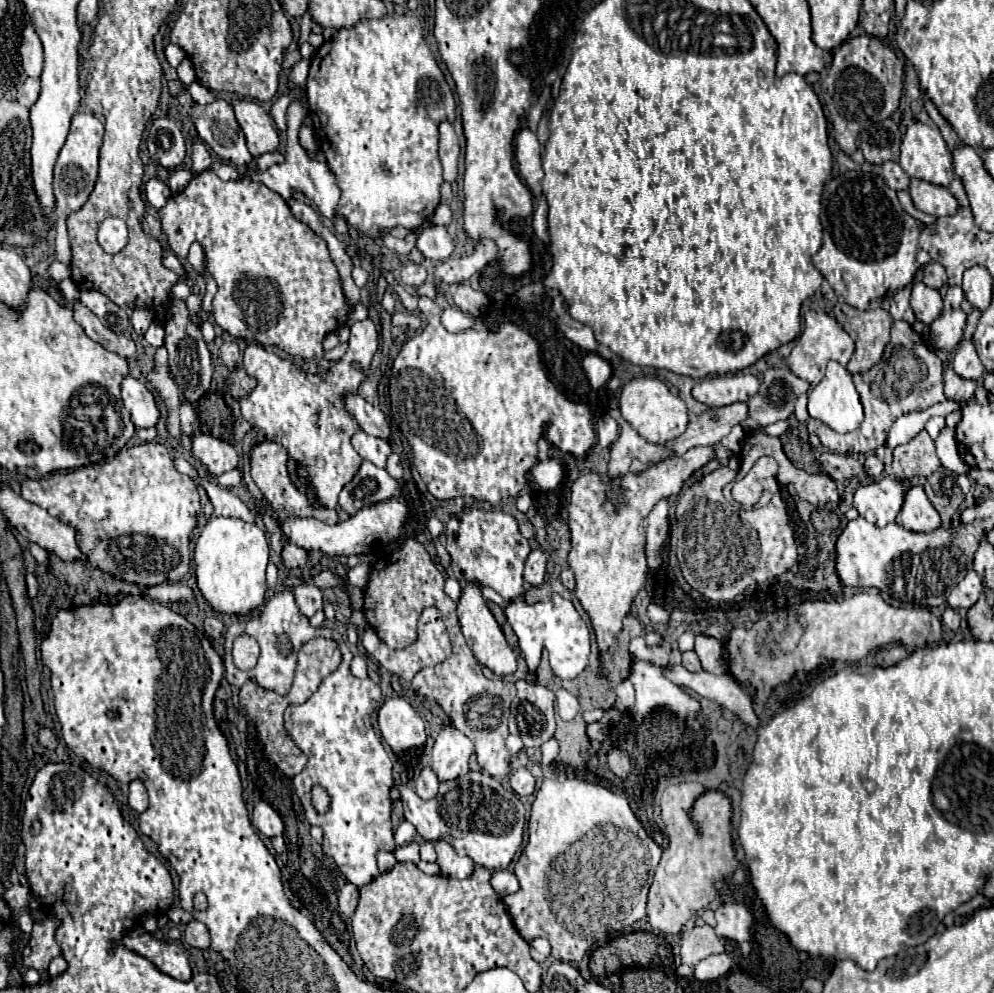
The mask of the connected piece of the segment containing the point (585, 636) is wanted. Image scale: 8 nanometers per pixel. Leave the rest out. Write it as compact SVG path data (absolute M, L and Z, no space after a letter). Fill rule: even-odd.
M555 594L551 600L531 606L523 598L517 598L515 602L511 602L511 606L505 608L505 614L519 638L519 646L523 650L523 658L529 672L536 671L543 646L547 646L547 650L551 652L551 660L559 660L559 662L551 662L551 670L559 678L575 678L585 670L589 662L589 628L567 598ZM565 618L567 618L567 628L565 628Z

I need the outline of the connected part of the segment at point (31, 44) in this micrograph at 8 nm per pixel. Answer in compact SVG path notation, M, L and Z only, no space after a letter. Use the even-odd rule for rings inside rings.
M27 24L27 28L23 30L23 42L21 42L19 54L21 54L21 64L27 76L39 80L43 72L43 46L31 24Z

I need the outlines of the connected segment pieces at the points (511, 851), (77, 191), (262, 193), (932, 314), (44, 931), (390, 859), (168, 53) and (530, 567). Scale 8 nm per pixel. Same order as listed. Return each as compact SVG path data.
M467 772L455 780L439 784L439 792L431 800L421 800L406 784L399 788L404 818L415 827L423 840L445 840L457 854L469 856L475 864L489 870L503 870L521 850L525 824L525 808L519 796L493 780L485 772Z
M77 112L71 130L67 136L67 142L63 144L57 164L55 164L55 180L53 180L53 192L55 192L55 258L59 262L69 264L71 262L71 242L67 234L67 218L69 214L77 212L93 192L93 186L97 182L97 162L99 162L99 148L103 138L103 124L91 114L91 112Z
M205 170L205 172L197 174L197 176L193 176L193 180L187 184L187 188L183 192L179 192L177 196L171 196L167 200L167 204L159 210L159 216L161 216L163 232L167 234L169 248L179 258L187 256L187 250L189 250L193 240L201 242L201 246L205 248L205 252L207 252L207 268L209 268L209 272L213 274L213 278L215 278L215 282L219 286L217 288L217 296L213 300L213 316L215 316L215 322L225 332L229 332L233 338L243 338L245 342L257 342L261 346L277 346L283 352L291 354L293 358L321 360L321 356L323 356L323 340L327 338L327 334L331 334L331 332L335 332L335 330L339 330L339 328L343 328L347 324L349 314L351 314L351 306L347 304L347 298L345 298L345 292L343 292L343 284L341 284L337 266L331 260L327 242L319 234L315 234L307 224L303 224L297 218L293 218L287 202L279 194L275 194L273 190L267 190L267 186L263 186L261 182L253 182L253 180L229 180L229 182L223 182L215 172Z
M917 282L913 284L913 292L911 292L911 308L917 320L921 320L923 324L931 324L943 310L941 294L925 286L923 282Z
M47 918L45 922L37 922L31 932L31 956L27 956L23 962L27 968L35 968L37 972L47 972L49 960L61 954L61 948L55 942L55 918Z
M379 850L377 852L377 864L379 864L379 872L385 872L389 870L391 866L395 866L395 856L391 852L385 852L385 850Z
M169 44L169 46L165 48L165 58L167 58L167 62L169 62L173 68L177 68L177 66L185 60L185 52L183 52L179 46Z
M533 550L525 562L525 580L531 586L541 586L543 578L545 578L545 564L547 558L541 550Z

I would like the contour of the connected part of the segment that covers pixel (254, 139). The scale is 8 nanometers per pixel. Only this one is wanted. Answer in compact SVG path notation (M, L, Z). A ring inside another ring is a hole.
M235 100L233 108L239 120L239 126L247 138L247 148L253 158L279 150L279 136L277 136L277 130L273 128L275 122L261 104Z

